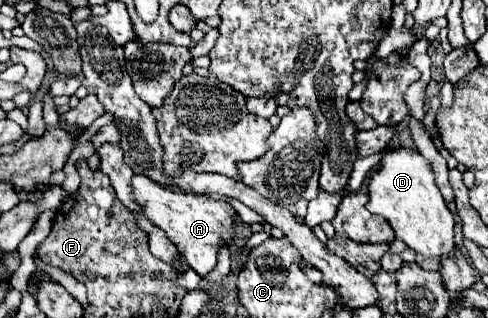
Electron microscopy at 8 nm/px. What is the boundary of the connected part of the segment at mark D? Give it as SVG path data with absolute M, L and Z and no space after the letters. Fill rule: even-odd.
M407 147L389 149L381 159L381 169L369 181L369 211L387 219L395 237L401 239L409 249L423 257L443 259L455 257L455 231L453 215L445 205L441 191L433 181L429 163Z

